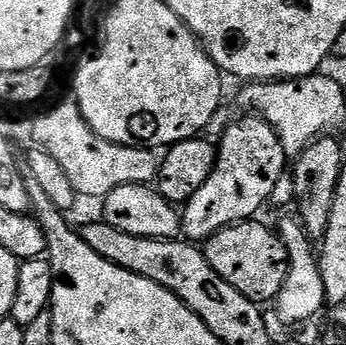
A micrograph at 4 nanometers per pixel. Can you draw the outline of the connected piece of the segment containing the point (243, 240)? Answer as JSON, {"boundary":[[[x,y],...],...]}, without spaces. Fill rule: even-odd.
{"boundary":[[[251,220],[238,222],[235,226],[225,226],[220,232],[206,239],[204,253],[216,274],[228,284],[232,284],[237,292],[259,304],[273,303],[284,288],[285,278],[289,272],[289,256],[279,235],[258,221]]]}

